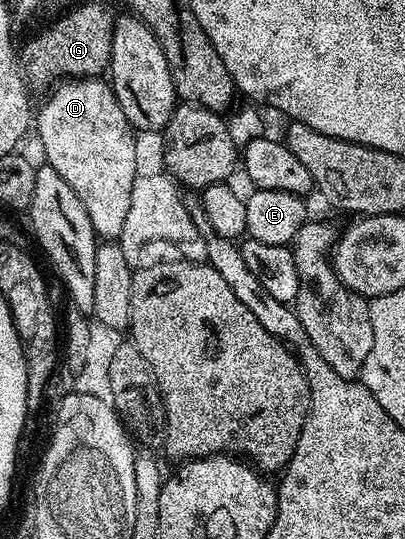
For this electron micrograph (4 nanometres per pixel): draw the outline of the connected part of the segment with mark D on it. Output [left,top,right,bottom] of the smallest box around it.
[35,77,135,241]

